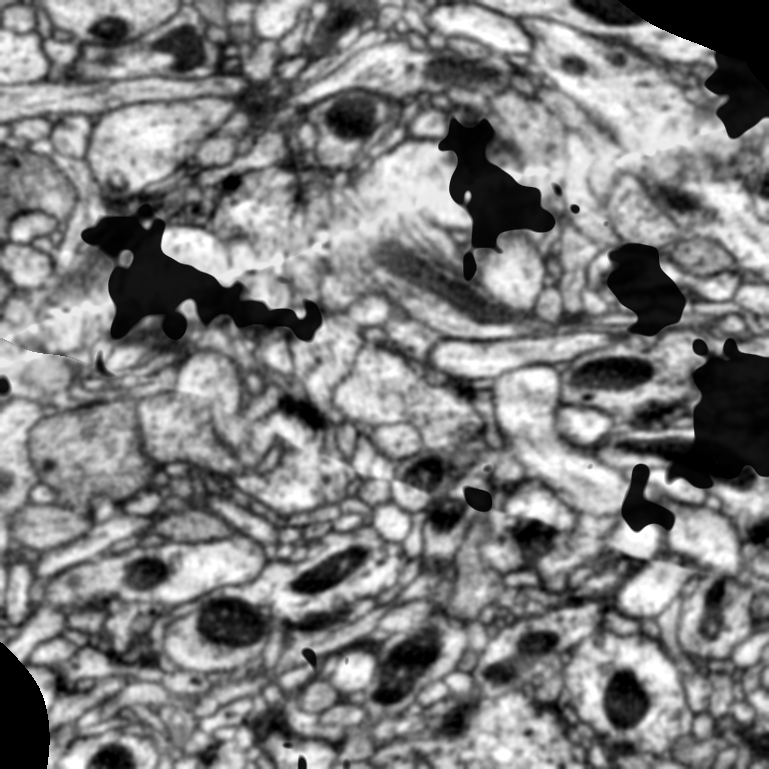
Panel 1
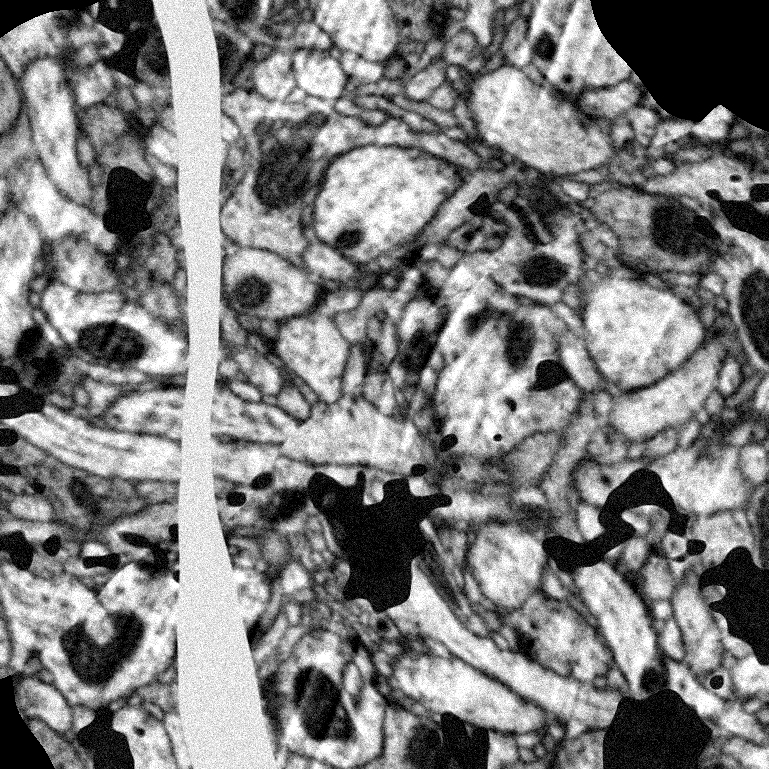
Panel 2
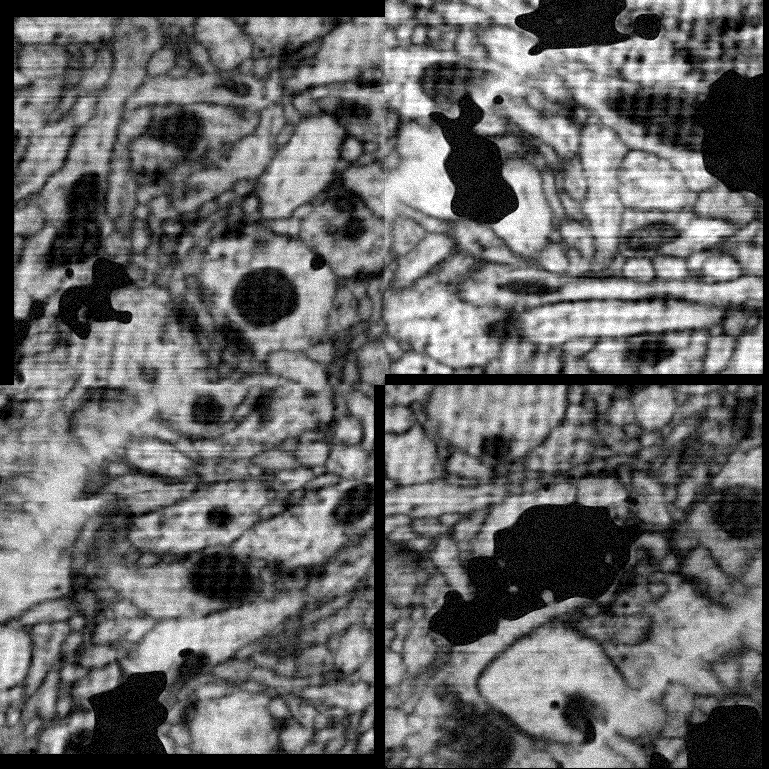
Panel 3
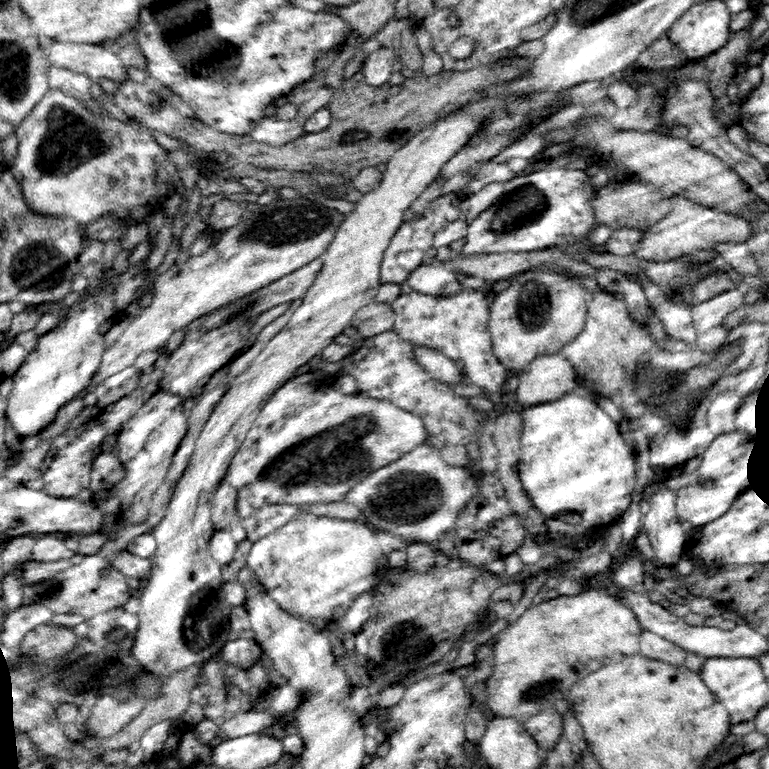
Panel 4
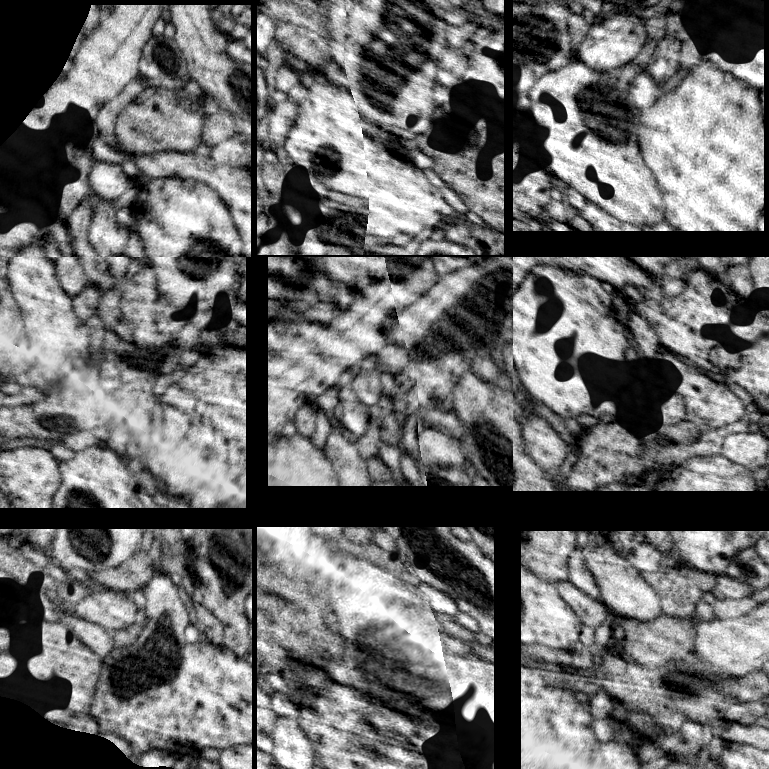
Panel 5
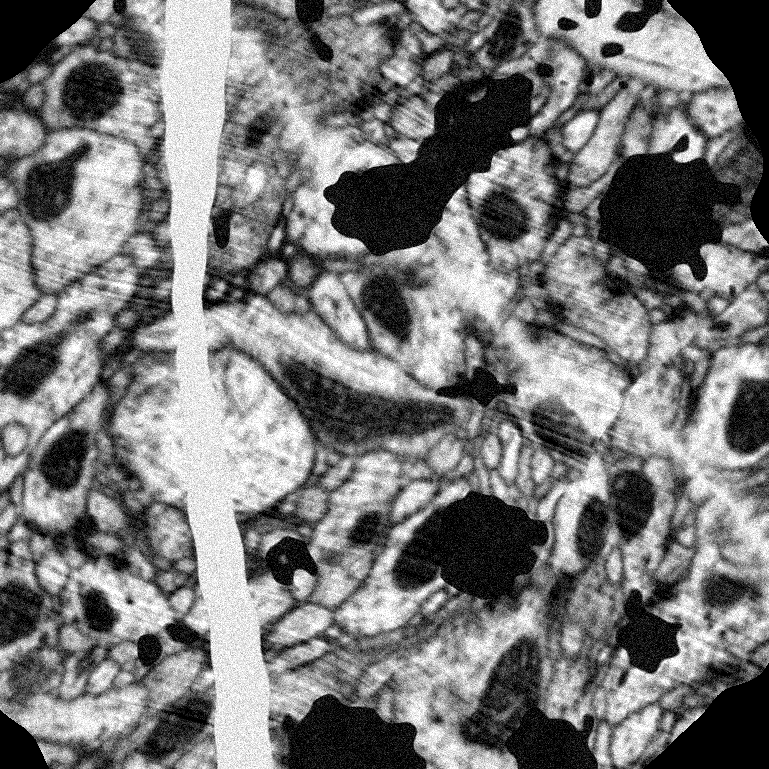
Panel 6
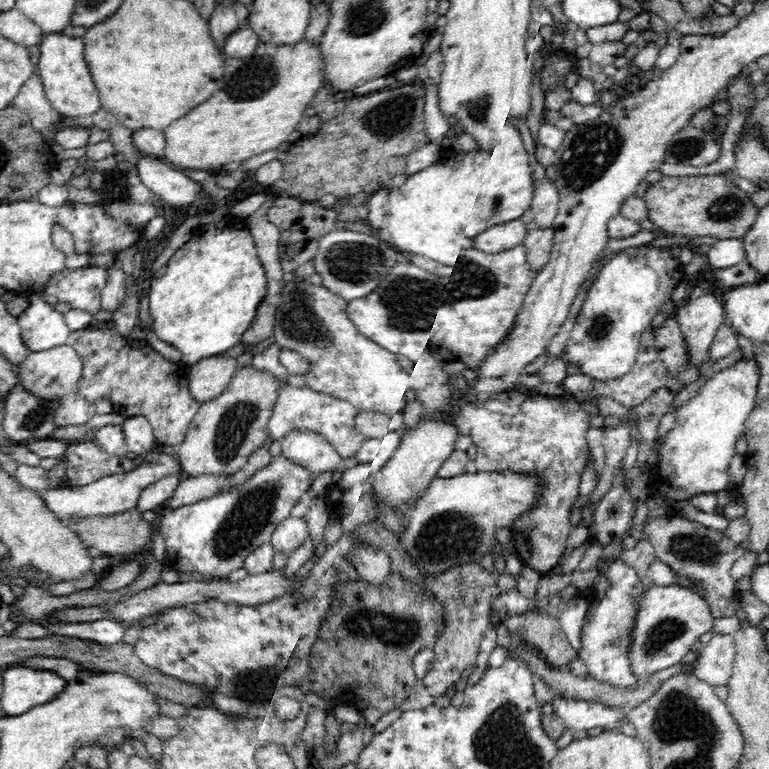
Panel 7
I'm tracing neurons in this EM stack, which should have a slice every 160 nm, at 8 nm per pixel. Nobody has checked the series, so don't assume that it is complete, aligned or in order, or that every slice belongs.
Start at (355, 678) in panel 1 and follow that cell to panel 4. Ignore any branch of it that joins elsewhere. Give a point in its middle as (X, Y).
(377, 70)

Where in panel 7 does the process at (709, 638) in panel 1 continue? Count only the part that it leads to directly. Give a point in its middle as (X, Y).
(704, 556)

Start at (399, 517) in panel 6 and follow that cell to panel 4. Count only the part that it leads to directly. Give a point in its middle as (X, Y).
(433, 278)

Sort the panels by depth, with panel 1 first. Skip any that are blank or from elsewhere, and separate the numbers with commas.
1, 3, 2, 4, 7, 5, 6

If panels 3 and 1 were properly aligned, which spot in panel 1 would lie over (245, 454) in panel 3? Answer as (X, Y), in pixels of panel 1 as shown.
(292, 495)

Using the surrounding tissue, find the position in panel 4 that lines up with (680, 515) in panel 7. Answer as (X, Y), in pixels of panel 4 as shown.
(66, 308)

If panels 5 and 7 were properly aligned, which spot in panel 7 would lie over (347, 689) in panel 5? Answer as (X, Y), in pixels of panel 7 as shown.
(313, 692)

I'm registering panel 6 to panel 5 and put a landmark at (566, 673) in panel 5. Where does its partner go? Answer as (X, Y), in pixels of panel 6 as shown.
(367, 667)

